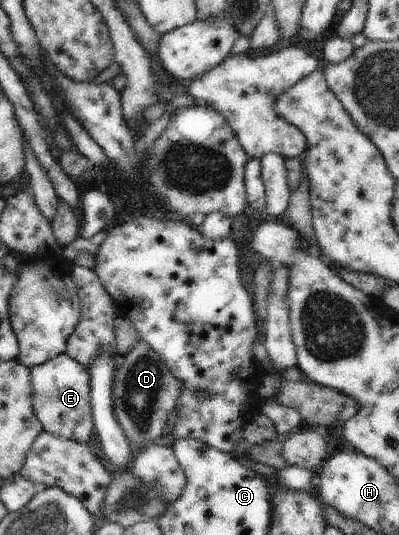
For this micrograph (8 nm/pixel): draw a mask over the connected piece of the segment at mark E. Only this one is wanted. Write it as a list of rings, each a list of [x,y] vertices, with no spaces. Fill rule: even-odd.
[[[66,352],[58,354],[54,359],[31,369],[32,407],[36,417],[42,422],[43,430],[65,437],[82,444],[88,443],[95,425],[91,408],[91,373],[89,368],[78,363]]]

